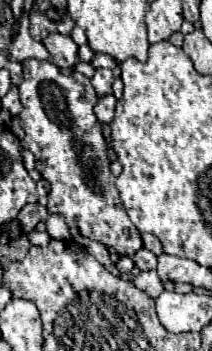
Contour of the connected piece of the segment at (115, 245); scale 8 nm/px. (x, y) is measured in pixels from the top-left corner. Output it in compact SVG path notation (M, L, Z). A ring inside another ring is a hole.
M24 60L24 80L20 84L20 100L22 100L22 112L20 122L26 132L26 146L34 154L34 166L42 174L44 180L50 182L48 192L48 214L60 214L64 216L68 226L74 226L80 230L82 236L104 244L110 252L116 252L118 256L134 256L134 238L140 238L138 228L130 222L118 188L116 178L110 172L110 158L108 158L108 144L102 136L102 126L98 124L98 118L94 114L94 106L98 102L98 96L86 76L80 72L72 72L64 76L58 66L52 62L40 62L40 60Z

